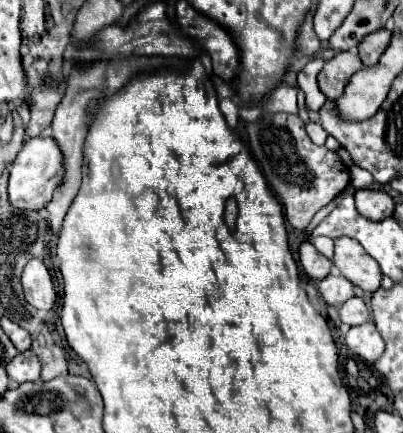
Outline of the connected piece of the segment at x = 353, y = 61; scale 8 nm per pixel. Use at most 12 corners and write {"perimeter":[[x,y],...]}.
{"perimeter":[[337,53],[319,73],[327,99],[339,97],[351,75],[361,71],[359,55]]}

